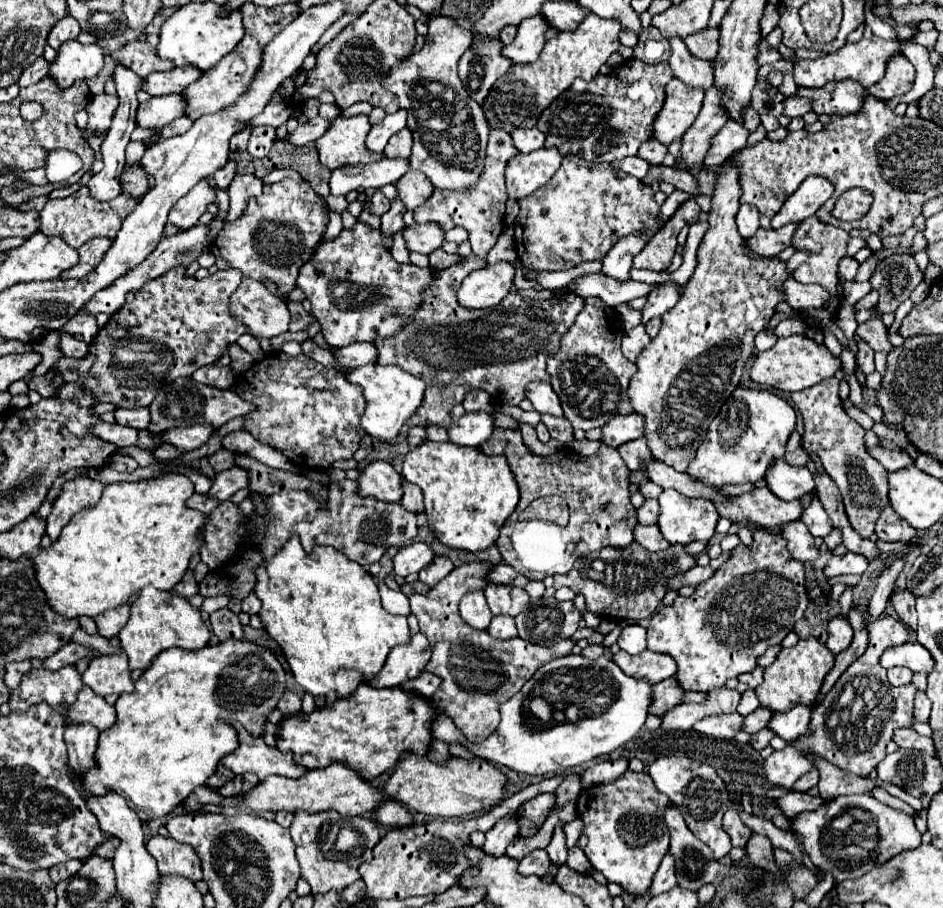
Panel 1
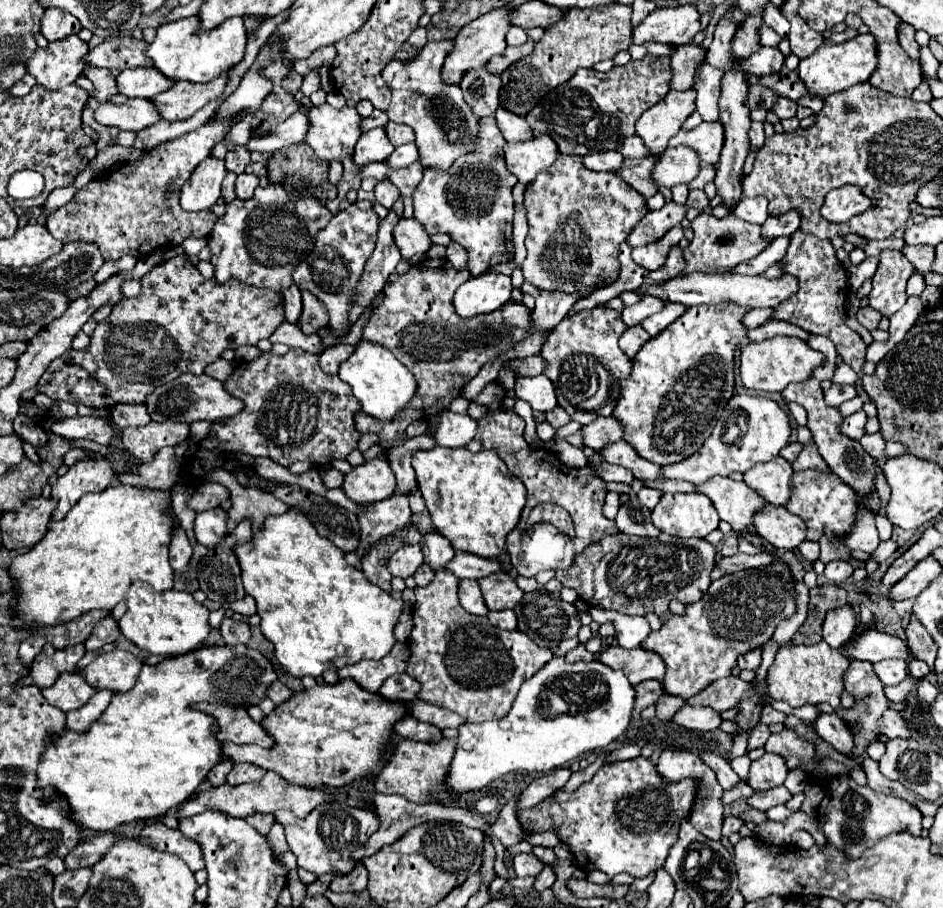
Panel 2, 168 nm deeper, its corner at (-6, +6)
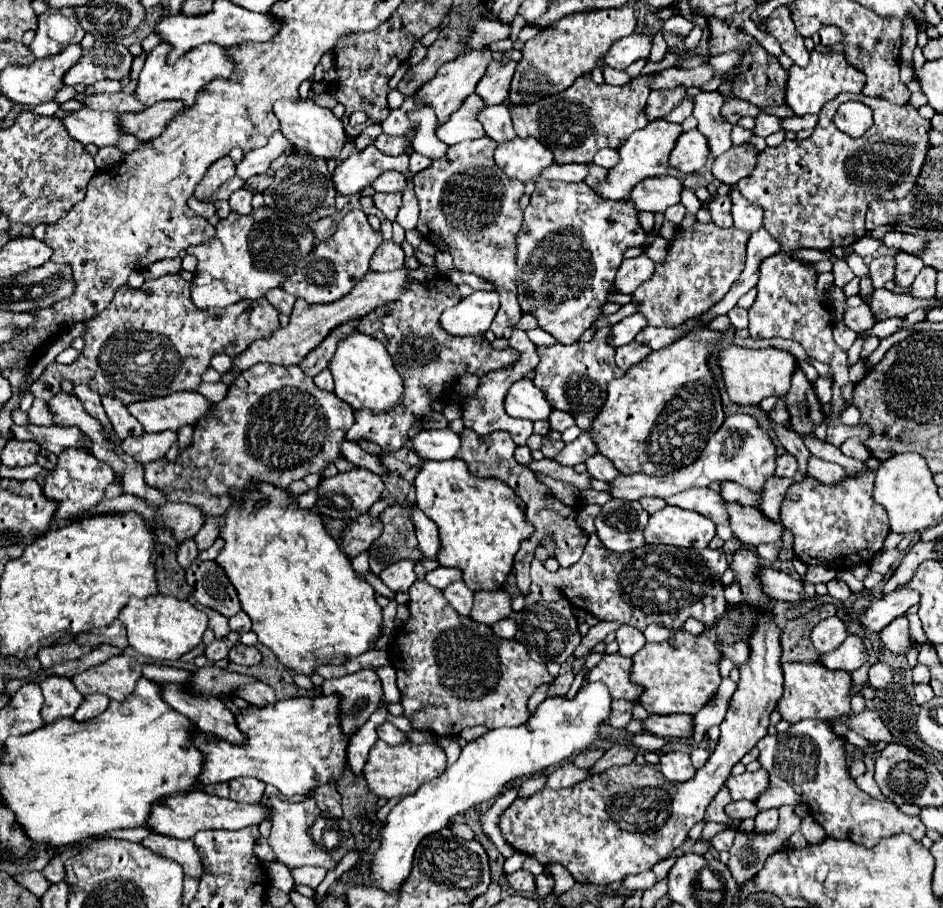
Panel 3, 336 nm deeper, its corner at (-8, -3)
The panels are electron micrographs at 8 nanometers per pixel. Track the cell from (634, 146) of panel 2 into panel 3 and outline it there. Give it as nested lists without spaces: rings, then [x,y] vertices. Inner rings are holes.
[[[602,148],[596,156],[594,156],[594,164],[598,166],[604,166],[604,168],[614,168],[618,164],[620,156],[618,156],[618,150],[612,150],[612,148]]]

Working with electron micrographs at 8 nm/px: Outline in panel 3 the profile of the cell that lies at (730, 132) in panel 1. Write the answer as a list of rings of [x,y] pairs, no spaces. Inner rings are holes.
[[[690,130],[682,132],[678,144],[674,146],[674,152],[670,154],[670,164],[680,168],[682,172],[696,172],[706,164],[708,158],[710,158],[708,138],[698,130]]]

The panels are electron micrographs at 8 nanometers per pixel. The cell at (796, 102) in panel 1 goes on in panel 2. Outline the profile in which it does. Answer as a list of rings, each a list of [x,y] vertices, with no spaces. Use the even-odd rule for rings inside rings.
[[[780,97],[774,103],[774,107],[772,107],[772,111],[778,115],[778,119],[790,119],[790,117],[794,117],[796,109],[798,109],[796,101],[790,101],[790,99],[784,99],[784,97]]]

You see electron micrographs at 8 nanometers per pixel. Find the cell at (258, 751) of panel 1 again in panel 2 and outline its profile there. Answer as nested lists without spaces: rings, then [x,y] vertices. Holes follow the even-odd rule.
[[[196,703],[192,705],[198,711],[204,711],[212,715],[218,721],[218,733],[216,739],[220,743],[232,741],[232,743],[254,743],[260,747],[270,747],[274,741],[270,735],[262,729],[260,723],[252,721],[244,707],[228,707],[228,705],[210,705],[210,703]]]

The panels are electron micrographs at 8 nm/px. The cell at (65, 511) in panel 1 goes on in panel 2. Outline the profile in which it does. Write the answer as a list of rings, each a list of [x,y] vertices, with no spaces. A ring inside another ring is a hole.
[[[106,457],[76,461],[62,477],[58,477],[56,485],[52,485],[52,499],[58,503],[52,513],[52,521],[64,519],[82,495],[104,491],[112,477],[112,463]]]

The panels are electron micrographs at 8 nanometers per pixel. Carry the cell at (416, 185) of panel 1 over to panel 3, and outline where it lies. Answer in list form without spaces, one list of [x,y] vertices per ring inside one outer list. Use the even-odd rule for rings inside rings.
[[[384,172],[374,180],[372,188],[376,192],[404,192],[406,190],[406,176],[400,172]]]

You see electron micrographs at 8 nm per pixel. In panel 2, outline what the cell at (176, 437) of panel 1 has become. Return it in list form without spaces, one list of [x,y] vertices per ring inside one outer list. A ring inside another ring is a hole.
[[[156,423],[124,429],[122,443],[126,451],[140,461],[152,461],[154,453],[168,445],[178,445],[188,439],[188,423]]]

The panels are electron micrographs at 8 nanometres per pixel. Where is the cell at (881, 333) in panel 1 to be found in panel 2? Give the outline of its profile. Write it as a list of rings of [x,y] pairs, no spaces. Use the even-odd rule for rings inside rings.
[[[860,307],[860,311],[856,313],[856,319],[858,319],[868,331],[874,331],[874,329],[878,329],[878,323],[880,323],[882,315],[880,315],[876,309],[872,309],[872,307]]]

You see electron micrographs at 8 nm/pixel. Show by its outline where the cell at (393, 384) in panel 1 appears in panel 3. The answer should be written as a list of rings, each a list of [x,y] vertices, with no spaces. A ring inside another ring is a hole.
[[[360,332],[350,334],[338,344],[336,354],[330,360],[328,368],[332,370],[332,376],[334,376],[336,396],[348,402],[354,410],[370,410],[372,414],[384,414],[402,400],[406,390],[404,380],[396,372],[394,362],[388,350],[382,346],[382,342]]]

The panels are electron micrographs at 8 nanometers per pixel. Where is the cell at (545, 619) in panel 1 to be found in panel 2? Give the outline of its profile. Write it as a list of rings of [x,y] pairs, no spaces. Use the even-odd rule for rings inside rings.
[[[548,591],[526,593],[520,599],[520,603],[514,607],[514,613],[518,617],[518,631],[526,633],[538,647],[548,647],[548,649],[558,647],[564,639],[576,637],[582,625],[576,607],[562,601],[558,593],[548,593]]]

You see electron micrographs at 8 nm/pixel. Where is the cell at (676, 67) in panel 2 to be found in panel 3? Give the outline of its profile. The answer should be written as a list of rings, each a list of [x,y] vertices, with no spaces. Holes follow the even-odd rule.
[[[676,86],[676,88],[662,88],[662,90],[652,90],[648,96],[646,104],[646,114],[650,120],[654,118],[664,118],[668,116],[686,96],[686,88]]]

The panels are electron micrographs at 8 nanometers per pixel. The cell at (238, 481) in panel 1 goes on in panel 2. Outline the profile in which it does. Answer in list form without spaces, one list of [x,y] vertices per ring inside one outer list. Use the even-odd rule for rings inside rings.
[[[202,483],[194,489],[194,495],[188,499],[188,507],[196,513],[218,507],[228,499],[228,489],[220,483]]]

